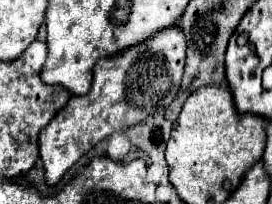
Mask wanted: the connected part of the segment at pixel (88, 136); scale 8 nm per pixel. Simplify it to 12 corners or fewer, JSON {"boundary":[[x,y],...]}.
{"boundary":[[181,28],[93,66],[89,94],[39,132],[45,182],[167,108]]}

